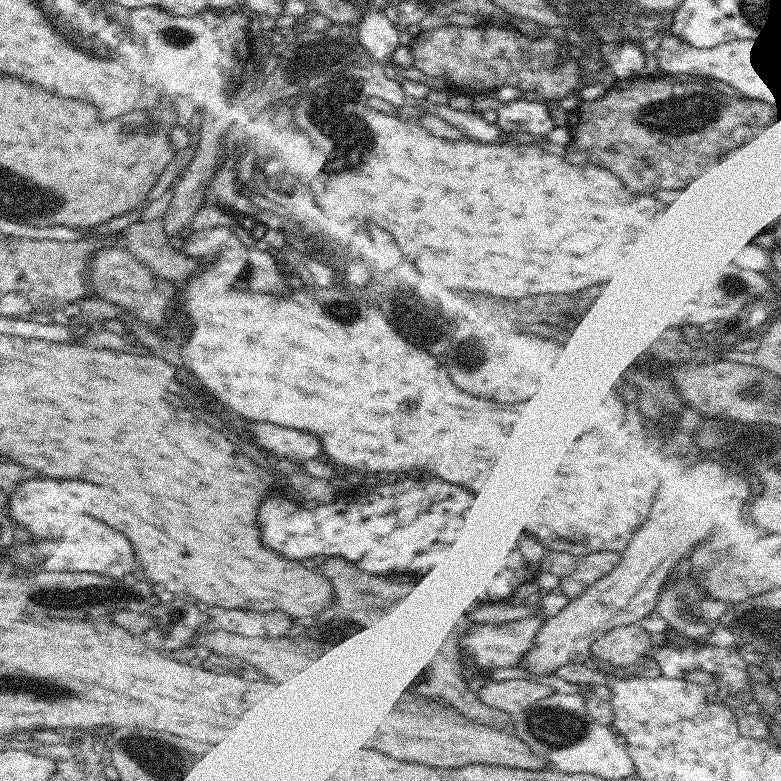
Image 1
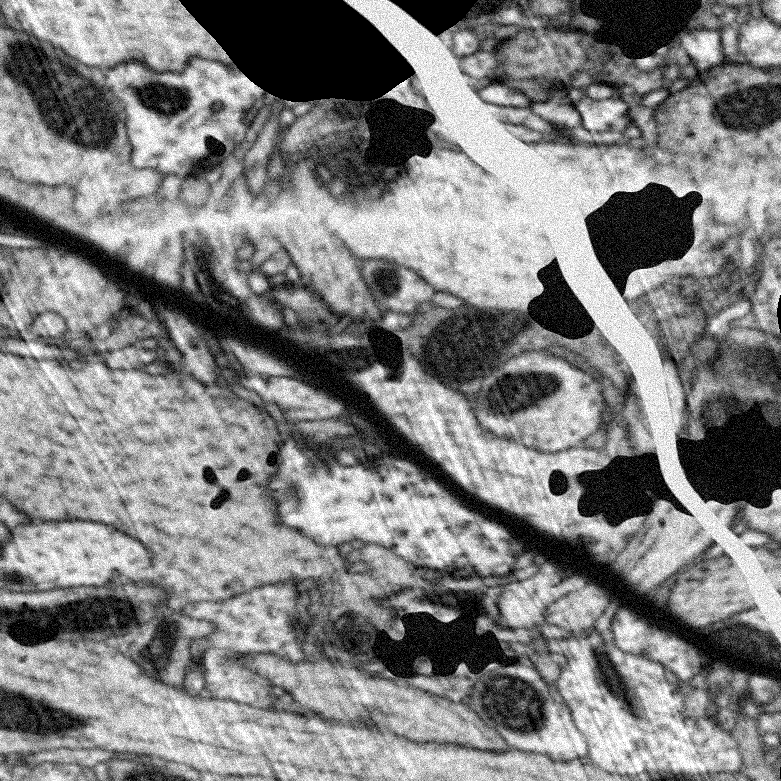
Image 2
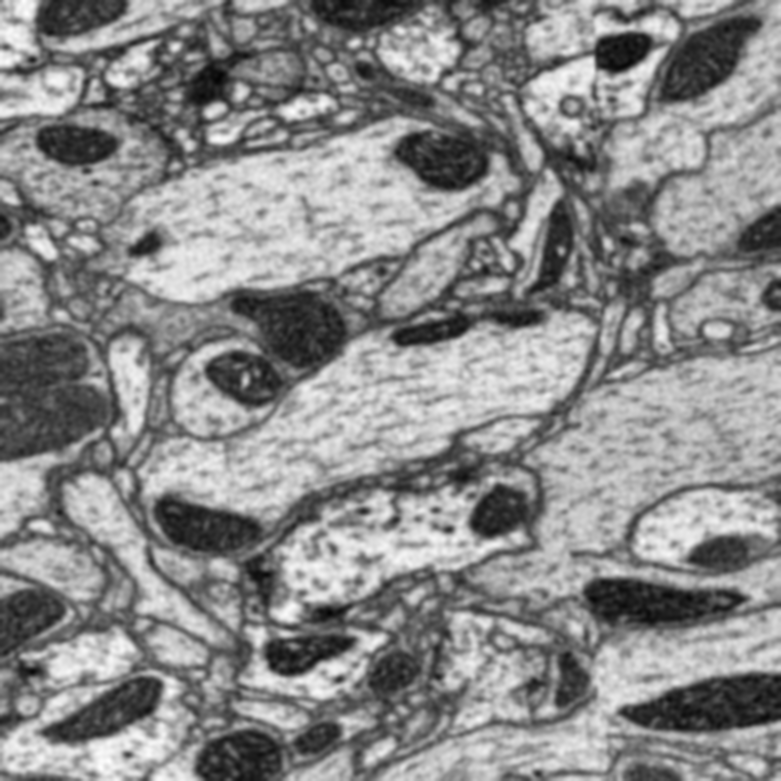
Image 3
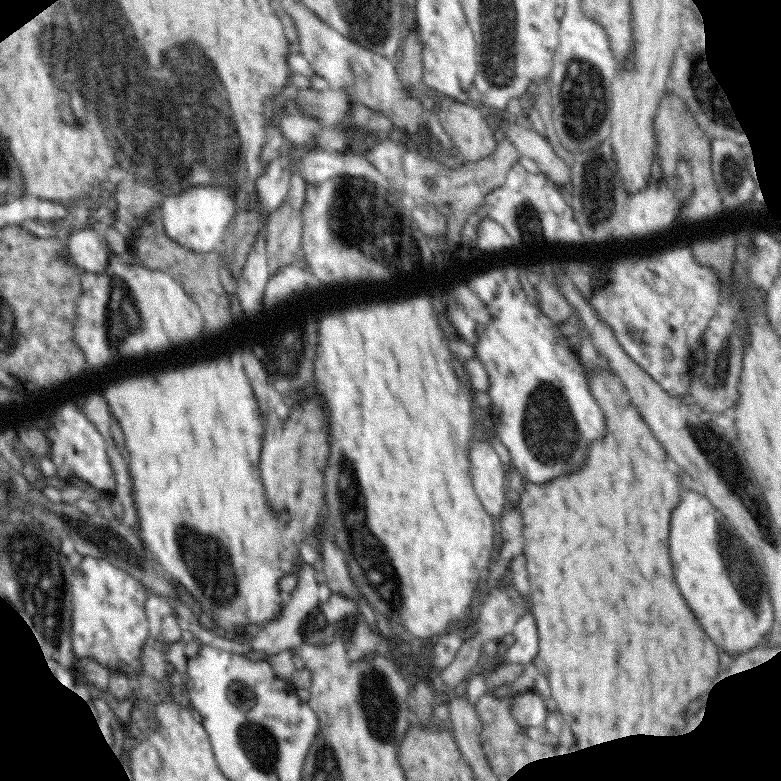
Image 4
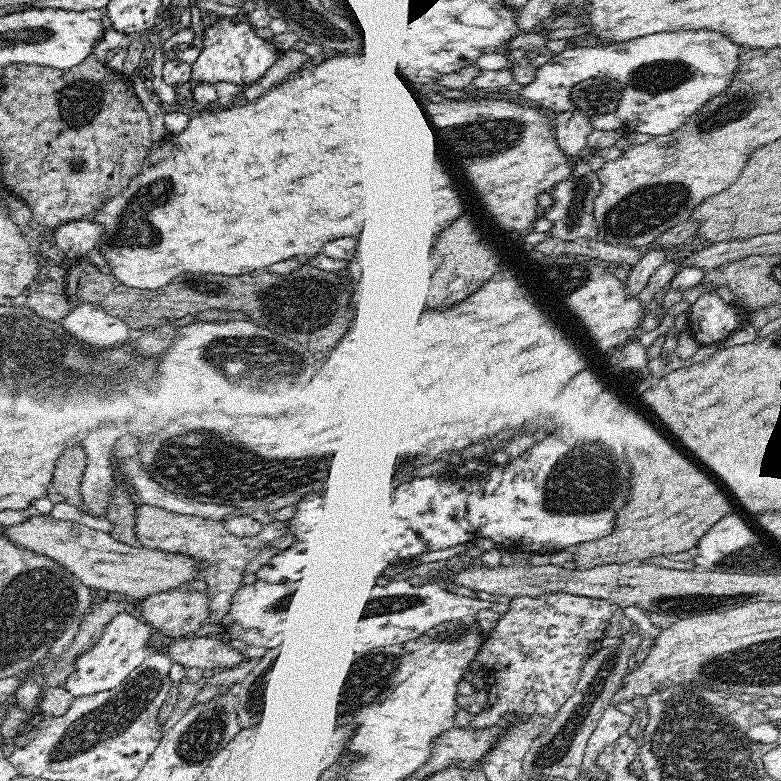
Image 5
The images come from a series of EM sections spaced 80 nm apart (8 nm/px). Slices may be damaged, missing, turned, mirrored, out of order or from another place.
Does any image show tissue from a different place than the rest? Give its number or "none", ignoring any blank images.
none

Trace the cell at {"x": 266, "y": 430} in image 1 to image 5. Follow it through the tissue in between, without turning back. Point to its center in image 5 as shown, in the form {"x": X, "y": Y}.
{"x": 583, "y": 389}

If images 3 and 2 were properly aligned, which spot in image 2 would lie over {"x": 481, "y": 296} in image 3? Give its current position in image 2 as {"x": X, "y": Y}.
{"x": 283, "y": 306}

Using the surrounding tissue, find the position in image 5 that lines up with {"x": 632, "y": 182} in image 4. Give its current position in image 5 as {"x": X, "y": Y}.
{"x": 358, "y": 721}

